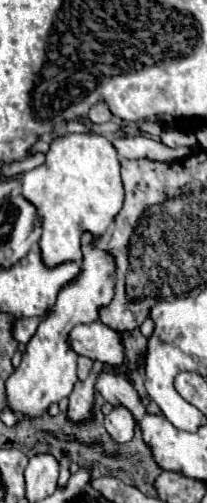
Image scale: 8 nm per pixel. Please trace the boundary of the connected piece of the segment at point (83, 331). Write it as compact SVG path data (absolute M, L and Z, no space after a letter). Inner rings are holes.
M100 321L74 327L70 333L70 347L78 355L86 355L86 357L106 363L110 367L122 365L122 361L124 361L122 335L118 331L106 327Z

